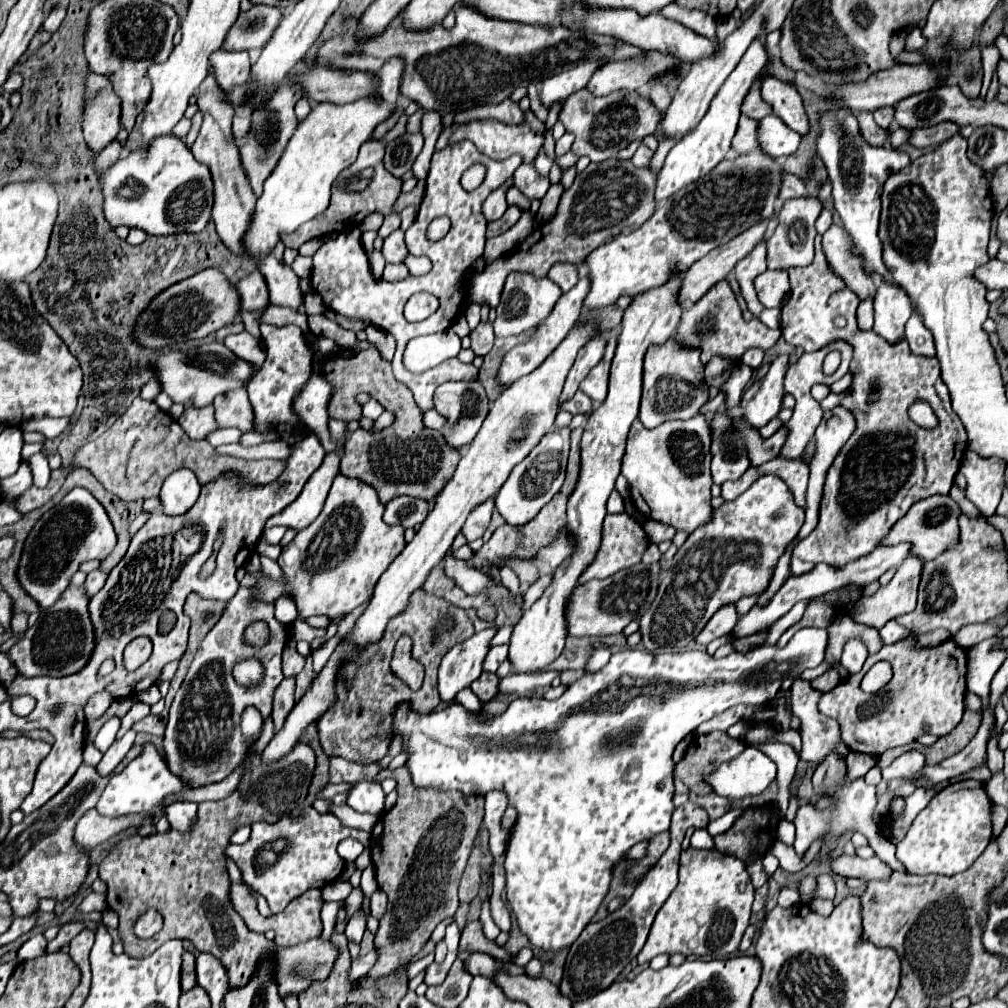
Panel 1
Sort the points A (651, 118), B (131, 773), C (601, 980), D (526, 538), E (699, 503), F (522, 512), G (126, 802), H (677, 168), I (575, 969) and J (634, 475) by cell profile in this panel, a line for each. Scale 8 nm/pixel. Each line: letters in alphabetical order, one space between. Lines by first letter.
A
B G
C I
D
E J
F
H

